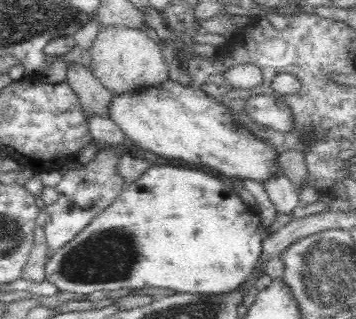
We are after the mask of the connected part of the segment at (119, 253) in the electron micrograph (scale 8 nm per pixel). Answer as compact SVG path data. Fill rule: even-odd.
M172 164L151 165L144 174L140 174L134 183L126 185L125 190L118 194L110 206L101 210L98 216L92 219L78 234L66 241L64 246L55 250L52 256L47 256L44 260L45 280L56 286L62 292L76 292L76 294L88 294L94 290L118 290L119 288L144 288L144 286L156 286L156 288L174 288L174 292L190 292L208 294L208 296L223 293L235 288L254 270L256 262L260 256L262 247L262 236L258 231L258 226L250 223L252 220L252 209L246 205L234 187L204 170L197 168L184 168L184 166L172 166Z

